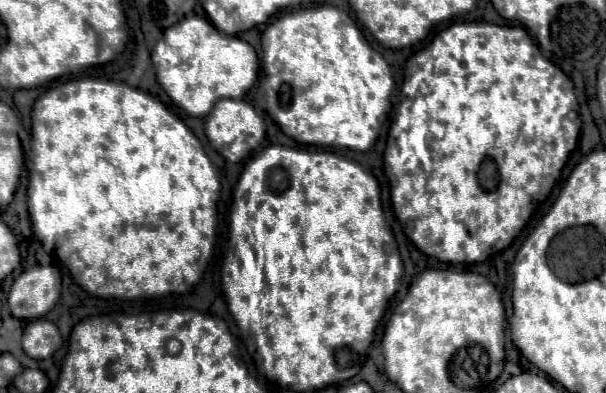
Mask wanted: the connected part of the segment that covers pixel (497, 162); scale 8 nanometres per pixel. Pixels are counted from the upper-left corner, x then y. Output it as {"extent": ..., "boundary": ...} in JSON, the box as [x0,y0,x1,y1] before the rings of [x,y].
{"extent":[384,22,580,265],"boundary":[[[457,22],[452,23],[447,27],[447,29],[443,29],[435,35],[430,44],[423,49],[423,51],[418,51],[414,53],[407,61],[407,67],[405,67],[405,83],[402,84],[401,92],[400,92],[400,102],[399,108],[397,110],[397,115],[393,120],[393,125],[391,125],[391,129],[389,129],[389,137],[387,137],[387,149],[385,149],[384,153],[384,172],[387,175],[387,179],[389,179],[389,183],[391,183],[391,201],[393,201],[393,211],[395,211],[395,217],[397,217],[397,221],[401,223],[401,227],[403,227],[403,231],[405,231],[405,235],[413,241],[413,245],[419,249],[419,251],[423,251],[425,255],[429,255],[429,257],[435,257],[435,259],[439,259],[439,261],[443,261],[443,263],[453,263],[453,265],[457,265],[457,263],[481,263],[481,261],[485,261],[489,255],[493,255],[493,253],[499,253],[499,251],[503,251],[503,249],[507,249],[509,245],[511,245],[511,241],[521,233],[521,229],[525,227],[525,223],[529,221],[529,217],[533,215],[533,211],[539,207],[548,197],[550,197],[551,192],[554,187],[558,187],[558,189],[562,186],[560,184],[564,184],[565,182],[561,182],[560,178],[562,176],[563,168],[569,162],[569,156],[571,151],[577,147],[577,139],[580,136],[580,125],[576,123],[576,120],[579,116],[579,105],[577,102],[577,97],[575,97],[575,89],[573,89],[573,83],[571,83],[571,79],[557,67],[557,65],[553,65],[551,61],[547,61],[543,55],[541,55],[541,51],[539,51],[539,47],[533,43],[533,39],[525,33],[525,29],[523,27],[499,27],[499,25],[493,25],[493,23],[487,22]]]}

